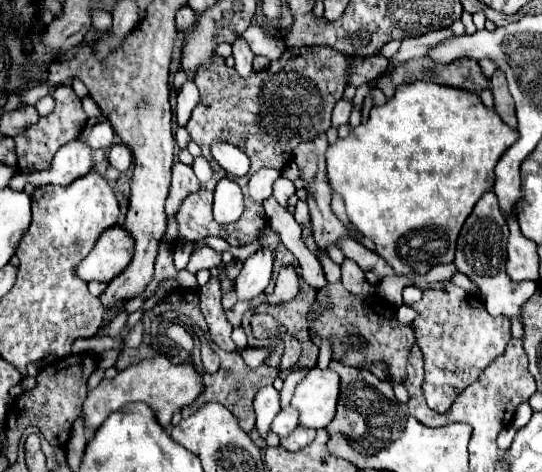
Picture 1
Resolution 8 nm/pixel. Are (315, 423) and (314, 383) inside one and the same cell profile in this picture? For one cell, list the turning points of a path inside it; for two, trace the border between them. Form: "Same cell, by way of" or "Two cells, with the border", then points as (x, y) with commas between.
Same cell, by way of (313, 403)

